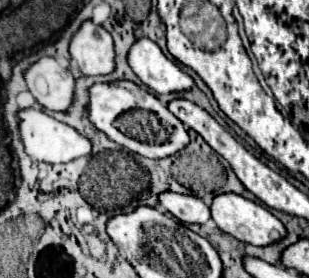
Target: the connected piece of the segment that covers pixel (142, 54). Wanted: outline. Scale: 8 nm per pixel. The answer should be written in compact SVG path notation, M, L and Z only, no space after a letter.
M146 37L134 43L128 53L128 63L140 81L154 93L180 93L194 87L194 79L186 75L178 63L170 61L162 49Z

